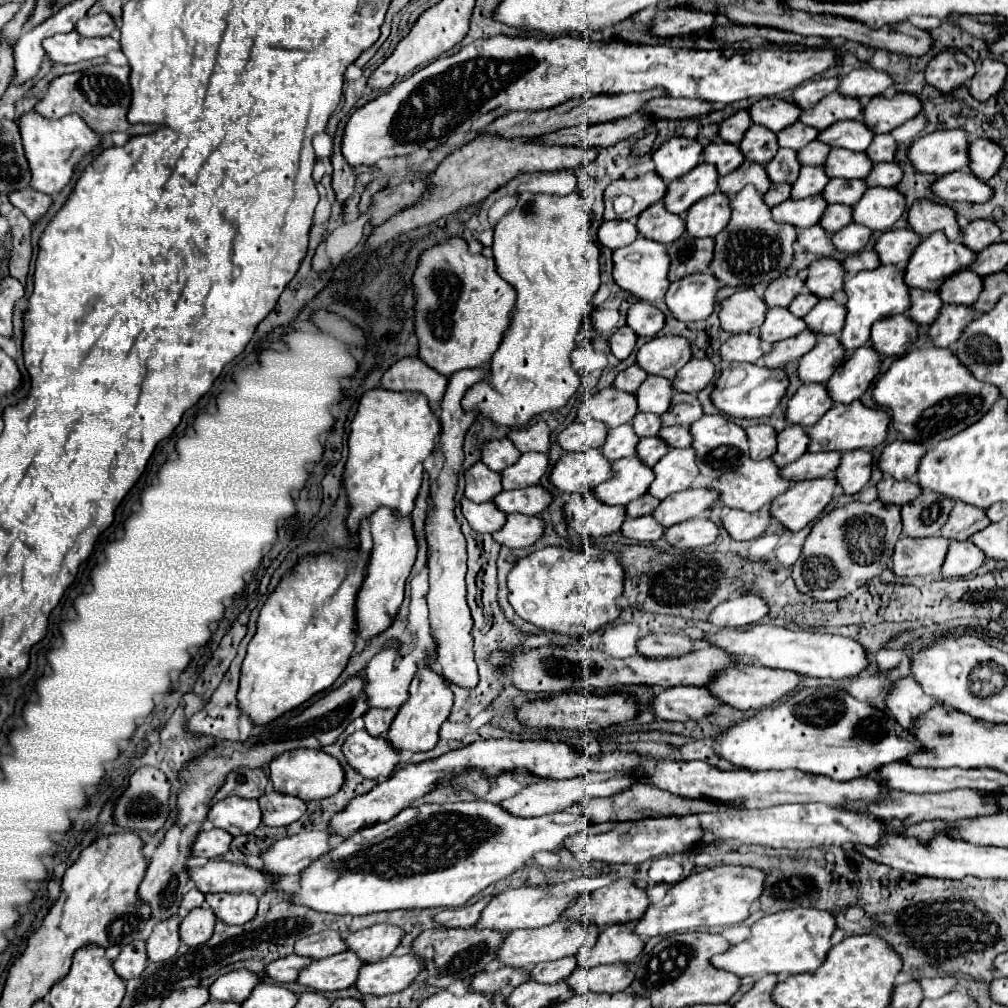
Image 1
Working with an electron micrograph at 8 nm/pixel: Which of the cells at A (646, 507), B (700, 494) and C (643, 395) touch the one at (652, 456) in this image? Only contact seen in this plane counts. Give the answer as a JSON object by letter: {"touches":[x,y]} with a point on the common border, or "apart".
{"A":"apart","B":"apart","C":"apart"}

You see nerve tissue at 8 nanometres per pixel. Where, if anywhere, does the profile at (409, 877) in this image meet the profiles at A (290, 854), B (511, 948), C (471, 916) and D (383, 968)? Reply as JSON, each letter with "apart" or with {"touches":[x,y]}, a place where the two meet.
{"A":{"touches":[317,859]},"B":"apart","C":{"touches":[456,907]},"D":"apart"}

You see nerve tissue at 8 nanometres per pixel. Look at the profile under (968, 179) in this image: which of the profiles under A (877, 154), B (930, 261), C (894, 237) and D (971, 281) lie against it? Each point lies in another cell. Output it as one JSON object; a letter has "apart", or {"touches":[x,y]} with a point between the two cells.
{"A":"apart","B":"apart","C":"apart","D":"apart"}

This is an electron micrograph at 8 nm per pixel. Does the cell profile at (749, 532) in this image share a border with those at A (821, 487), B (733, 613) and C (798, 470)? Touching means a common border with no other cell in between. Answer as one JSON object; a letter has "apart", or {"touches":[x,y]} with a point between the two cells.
{"A":{"touches":[769,513]},"B":"apart","C":"apart"}

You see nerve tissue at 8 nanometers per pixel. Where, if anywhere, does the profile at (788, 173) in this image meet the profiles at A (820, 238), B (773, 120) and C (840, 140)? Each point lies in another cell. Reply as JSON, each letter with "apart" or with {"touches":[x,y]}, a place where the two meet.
{"A":"apart","B":"apart","C":"apart"}

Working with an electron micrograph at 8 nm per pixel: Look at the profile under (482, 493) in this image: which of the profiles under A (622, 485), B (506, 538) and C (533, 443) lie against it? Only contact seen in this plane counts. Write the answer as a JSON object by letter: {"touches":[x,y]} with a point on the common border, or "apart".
{"A":"apart","B":"apart","C":"apart"}

